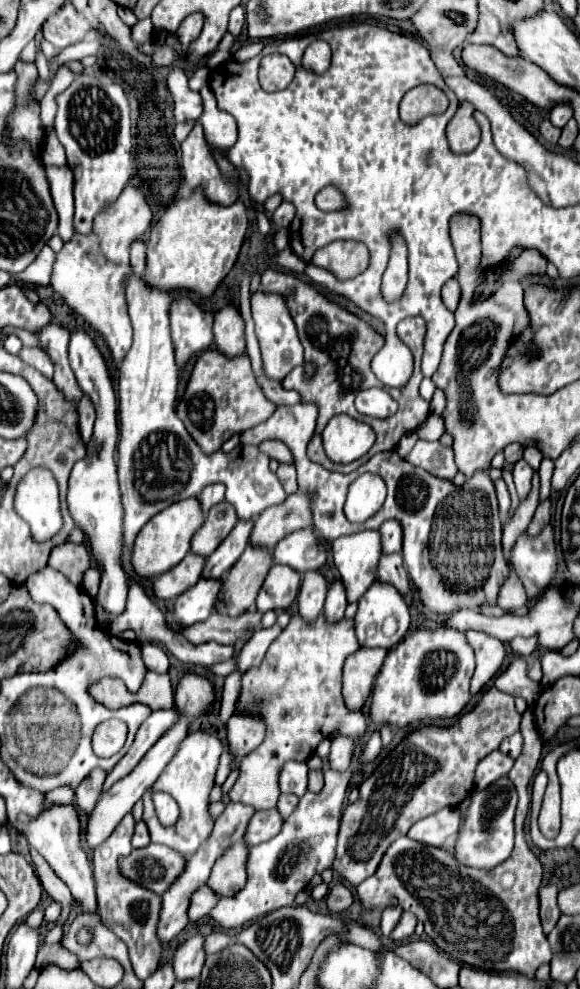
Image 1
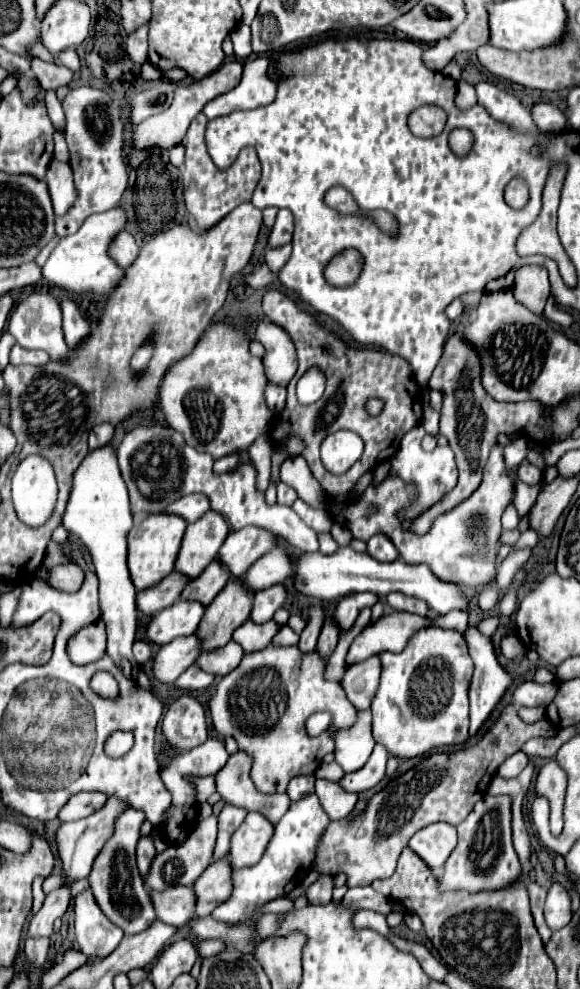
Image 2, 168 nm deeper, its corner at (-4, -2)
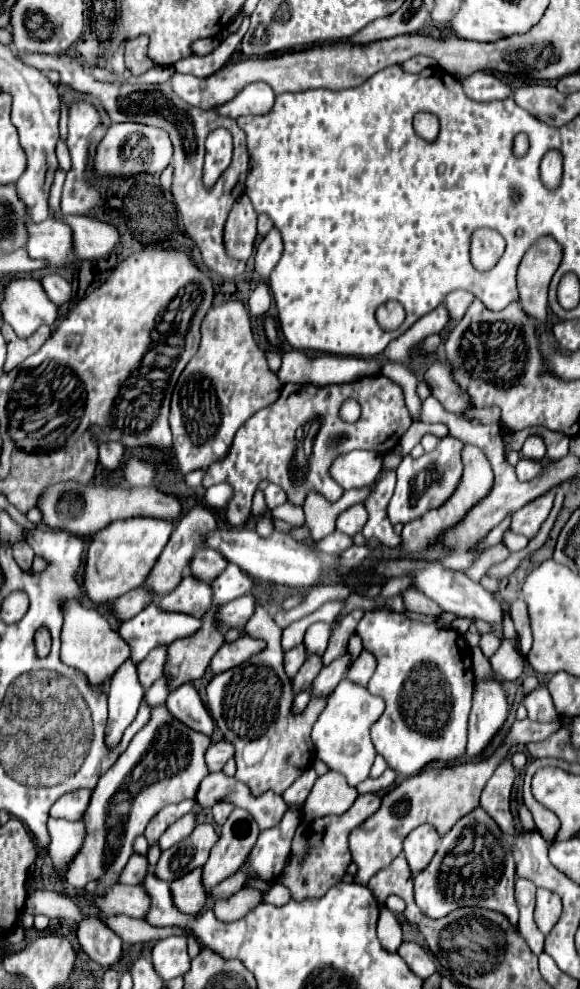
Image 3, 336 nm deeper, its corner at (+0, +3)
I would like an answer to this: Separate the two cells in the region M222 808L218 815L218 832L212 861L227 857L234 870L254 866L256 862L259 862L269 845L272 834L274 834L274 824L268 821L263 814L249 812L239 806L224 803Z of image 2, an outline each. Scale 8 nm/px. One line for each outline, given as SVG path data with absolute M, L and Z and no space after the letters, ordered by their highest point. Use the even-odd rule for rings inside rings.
M224 803L218 815L218 832L213 849L212 861L222 860L231 849L231 838L241 826L249 811L239 806Z
M249 812L231 838L231 849L226 857L232 869L243 869L259 862L272 834L274 824L263 814Z

